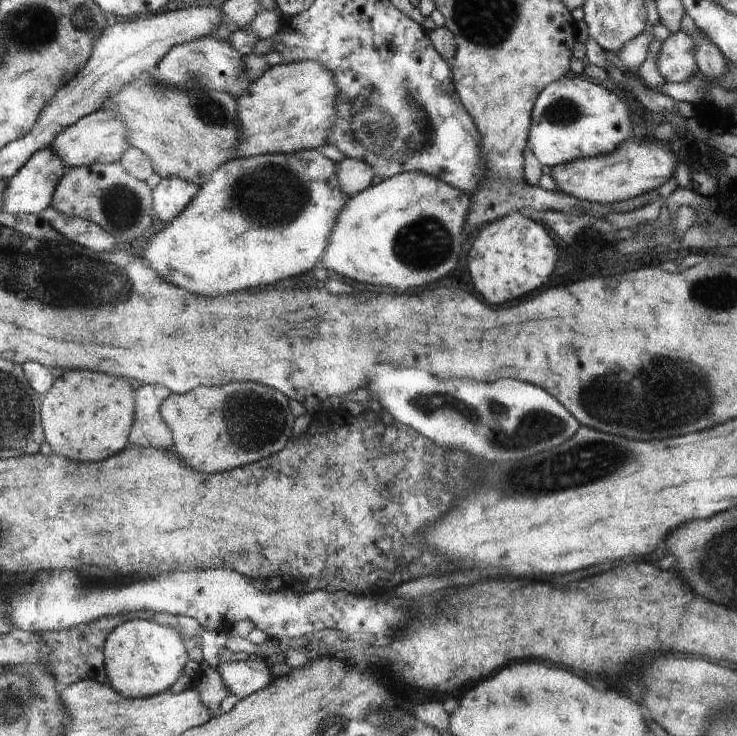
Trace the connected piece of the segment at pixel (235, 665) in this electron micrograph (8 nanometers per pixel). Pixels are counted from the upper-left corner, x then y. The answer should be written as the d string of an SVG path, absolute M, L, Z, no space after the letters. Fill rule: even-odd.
M227 656L216 668L228 692L238 699L266 688L274 676L267 660L251 660L245 656Z

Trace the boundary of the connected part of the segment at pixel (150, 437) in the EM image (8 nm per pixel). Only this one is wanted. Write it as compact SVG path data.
M142 386L138 390L137 421L134 423L132 445L173 448L174 432L162 412L162 405L170 394L172 392L166 386Z

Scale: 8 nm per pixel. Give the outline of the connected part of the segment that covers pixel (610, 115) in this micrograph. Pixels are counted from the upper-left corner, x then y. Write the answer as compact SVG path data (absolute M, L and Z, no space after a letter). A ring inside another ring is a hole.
M566 76L551 82L533 106L528 147L541 166L555 167L579 158L608 156L632 138L628 104L626 114L620 98L584 77Z

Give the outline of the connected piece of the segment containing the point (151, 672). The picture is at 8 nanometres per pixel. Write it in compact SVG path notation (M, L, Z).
M133 619L121 624L105 646L109 681L126 698L150 698L169 691L186 670L186 642L182 634L156 620Z

